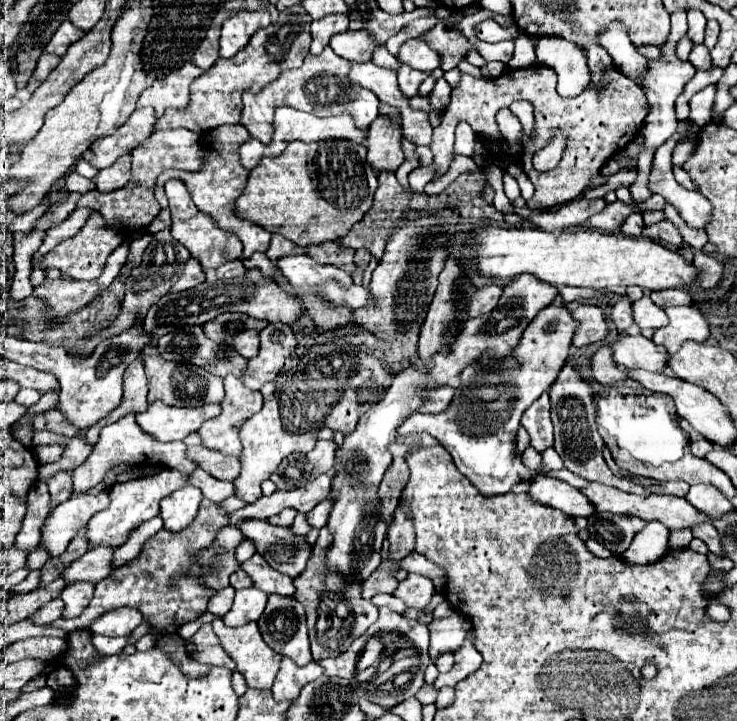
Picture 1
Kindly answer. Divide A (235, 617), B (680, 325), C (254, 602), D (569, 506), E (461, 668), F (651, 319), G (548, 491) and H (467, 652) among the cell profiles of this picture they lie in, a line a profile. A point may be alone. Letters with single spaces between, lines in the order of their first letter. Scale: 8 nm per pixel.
A C
B
D G
E H
F

